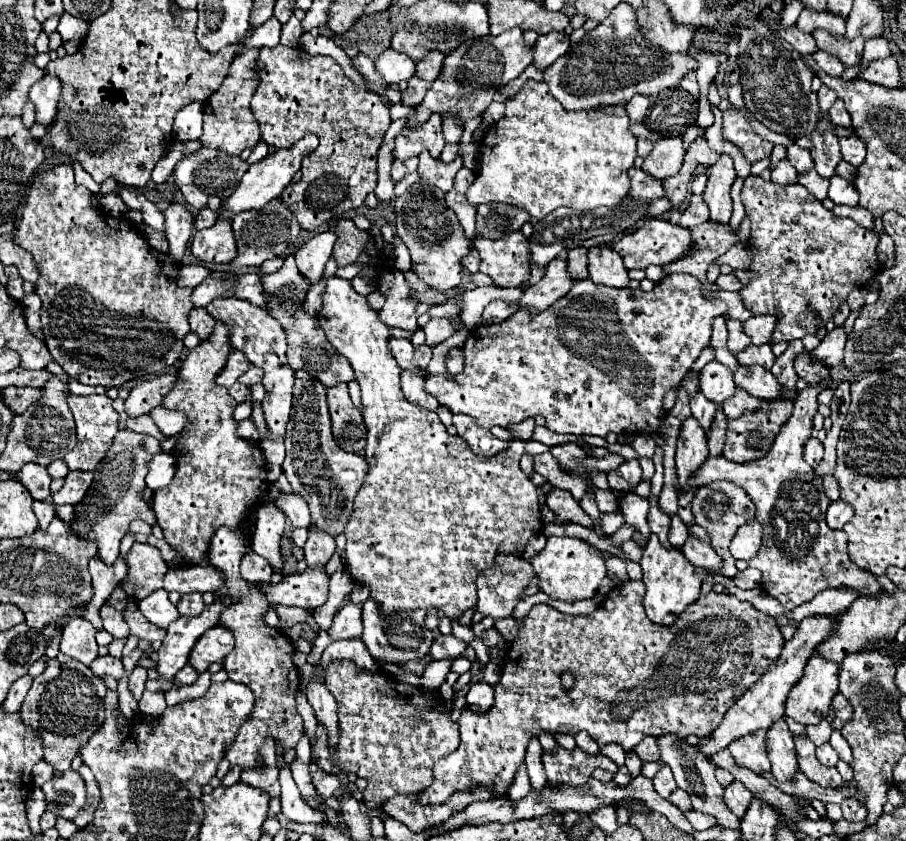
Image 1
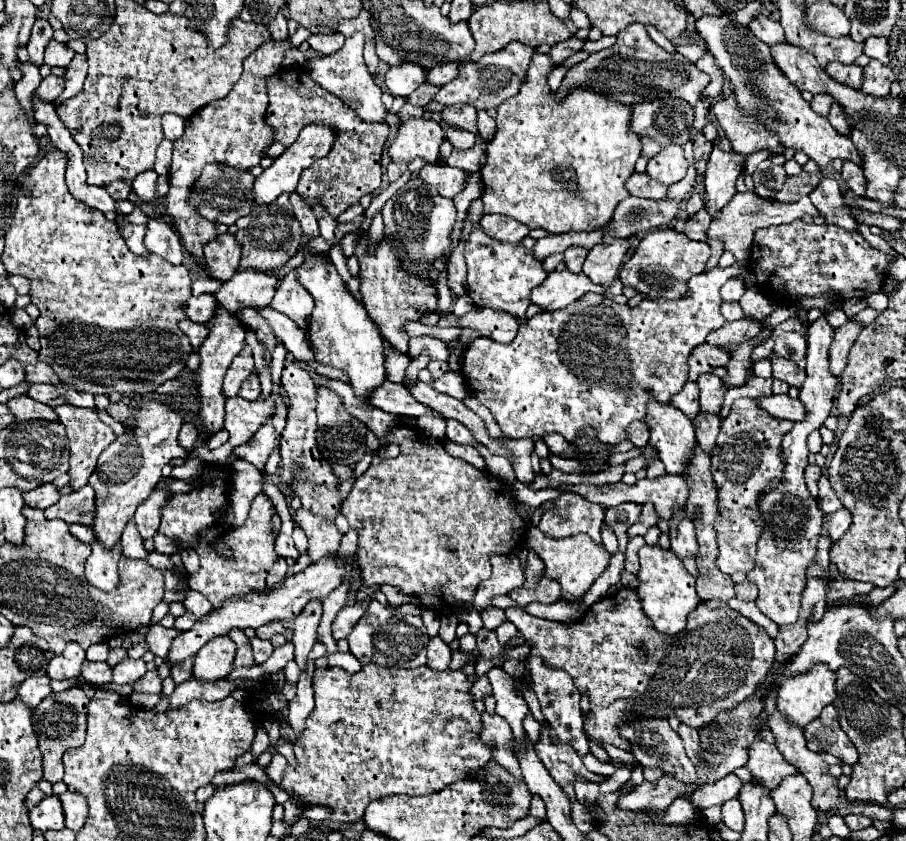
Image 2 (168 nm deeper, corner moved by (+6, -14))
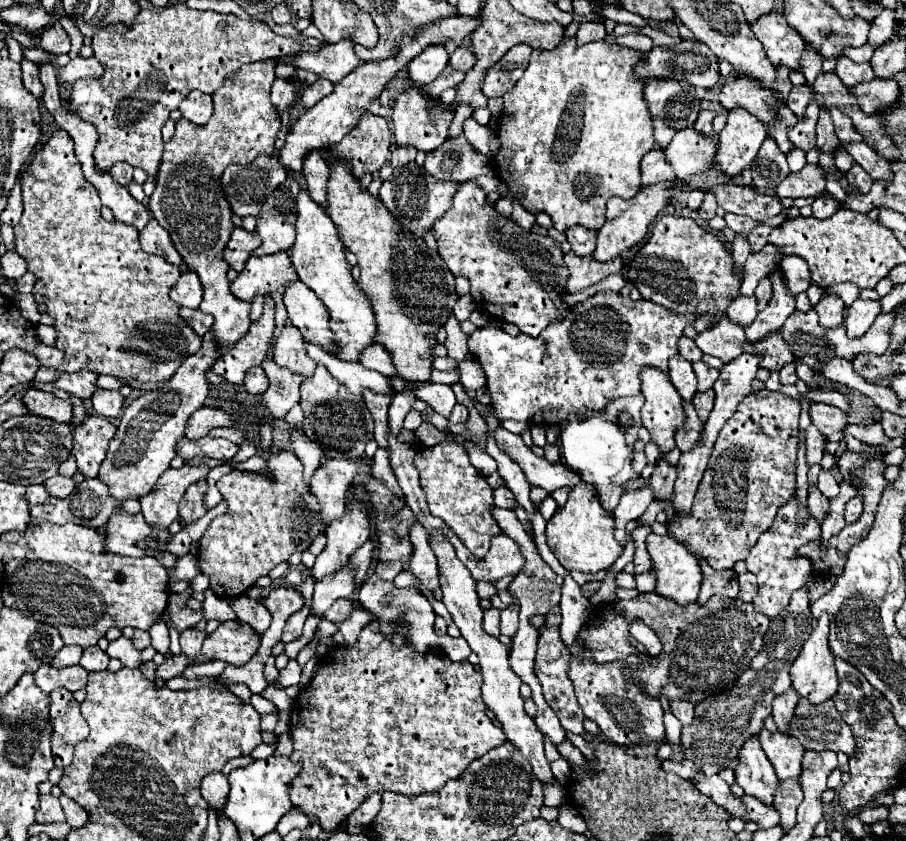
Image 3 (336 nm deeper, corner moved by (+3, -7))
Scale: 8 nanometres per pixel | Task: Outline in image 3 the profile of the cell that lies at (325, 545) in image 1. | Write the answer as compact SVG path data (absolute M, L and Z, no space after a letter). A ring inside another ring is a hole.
M327 459L311 477L311 495L317 497L321 505L321 523L329 527L333 519L345 515L345 493L353 483L357 467L353 461Z

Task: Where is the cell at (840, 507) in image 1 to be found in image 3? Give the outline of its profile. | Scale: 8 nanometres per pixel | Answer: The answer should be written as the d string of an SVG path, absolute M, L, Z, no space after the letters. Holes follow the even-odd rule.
M853 497L853 499L847 503L847 507L845 507L845 523L853 523L855 519L859 519L861 511L863 511L863 501L861 501L861 497Z

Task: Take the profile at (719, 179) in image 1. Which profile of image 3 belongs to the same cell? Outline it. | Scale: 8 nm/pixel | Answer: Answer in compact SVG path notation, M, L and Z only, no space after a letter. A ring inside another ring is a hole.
M743 109L729 111L727 125L719 133L715 163L727 179L735 179L751 167L761 143L767 139L767 127Z

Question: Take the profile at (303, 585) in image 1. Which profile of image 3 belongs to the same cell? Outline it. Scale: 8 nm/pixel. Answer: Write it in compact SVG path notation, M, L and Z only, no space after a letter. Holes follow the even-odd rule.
M353 499L351 511L343 519L325 529L327 547L317 555L313 565L313 579L321 581L327 575L337 573L349 561L349 557L369 539L369 509L361 499Z

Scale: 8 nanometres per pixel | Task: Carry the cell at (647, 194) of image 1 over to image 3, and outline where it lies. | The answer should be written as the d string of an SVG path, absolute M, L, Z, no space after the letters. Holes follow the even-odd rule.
M663 149L649 151L641 161L641 187L667 183L667 181L675 181L675 175L671 173L671 167L665 161Z

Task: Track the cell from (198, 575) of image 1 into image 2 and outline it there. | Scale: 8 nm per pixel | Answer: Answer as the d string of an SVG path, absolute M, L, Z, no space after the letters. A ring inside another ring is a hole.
M260 494L256 496L256 500L252 500L248 520L244 520L240 528L232 528L232 532L224 530L222 536L216 540L216 544L208 544L200 540L200 544L196 544L194 548L200 556L200 568L194 574L190 574L188 586L204 594L214 608L220 608L220 604L224 604L224 600L232 596L242 596L244 592L252 592L252 588L266 588L266 576L272 564L280 558L274 550L274 542L276 542L276 534L272 528L274 514L276 508L268 500L268 496ZM222 544L230 548L230 558L224 558L220 554Z

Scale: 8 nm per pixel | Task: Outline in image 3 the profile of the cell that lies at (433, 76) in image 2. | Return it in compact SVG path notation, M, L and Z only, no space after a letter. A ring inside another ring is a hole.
M457 47L449 57L449 67L457 69L461 73L467 73L467 69L471 69L471 65L475 65L475 57L465 47Z

